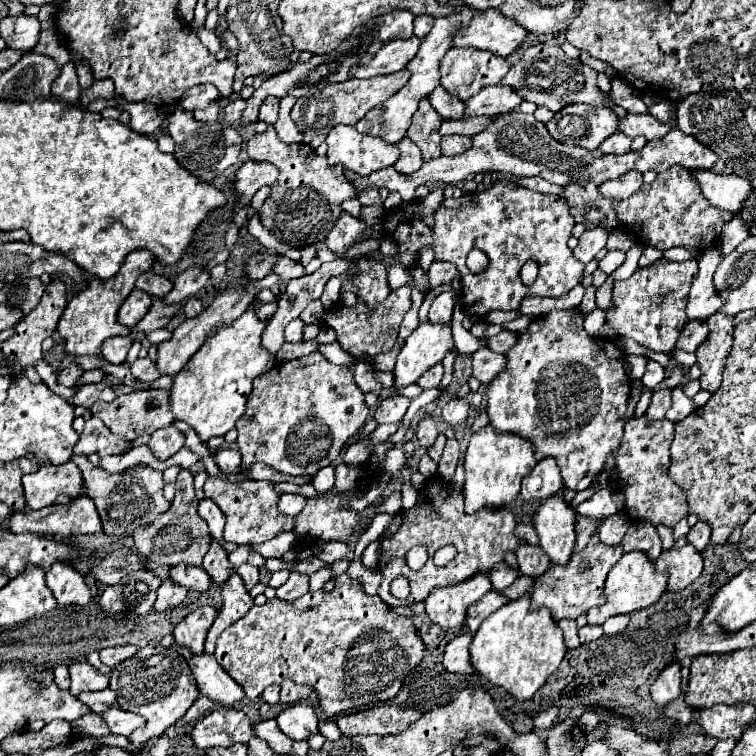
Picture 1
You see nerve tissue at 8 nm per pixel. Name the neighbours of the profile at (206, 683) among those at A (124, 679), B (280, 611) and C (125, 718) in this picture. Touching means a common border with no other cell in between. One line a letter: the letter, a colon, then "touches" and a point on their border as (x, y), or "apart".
A: touches (193, 677)
B: touches (230, 675)
C: apart

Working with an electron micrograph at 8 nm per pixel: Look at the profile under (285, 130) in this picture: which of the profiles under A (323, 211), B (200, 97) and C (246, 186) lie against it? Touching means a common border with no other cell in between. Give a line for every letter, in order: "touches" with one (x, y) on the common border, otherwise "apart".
A: touches (283, 140)
B: apart
C: apart

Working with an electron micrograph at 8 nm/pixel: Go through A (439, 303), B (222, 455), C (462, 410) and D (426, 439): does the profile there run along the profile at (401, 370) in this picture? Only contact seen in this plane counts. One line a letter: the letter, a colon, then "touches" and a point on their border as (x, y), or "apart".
A: touches (437, 324)
B: apart
C: apart
D: apart

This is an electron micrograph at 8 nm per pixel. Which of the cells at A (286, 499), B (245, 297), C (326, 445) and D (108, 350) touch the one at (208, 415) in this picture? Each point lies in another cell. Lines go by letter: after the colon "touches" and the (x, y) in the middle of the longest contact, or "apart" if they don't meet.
A: apart
B: touches (207, 340)
C: touches (251, 390)
D: apart

